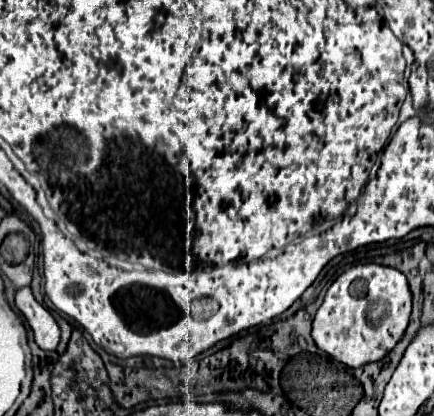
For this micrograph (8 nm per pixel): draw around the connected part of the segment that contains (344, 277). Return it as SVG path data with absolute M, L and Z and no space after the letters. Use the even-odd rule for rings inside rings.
M356 265L344 271L328 289L324 303L316 311L312 337L318 349L336 361L356 369L386 357L402 339L412 309L412 293L406 277L392 267Z

